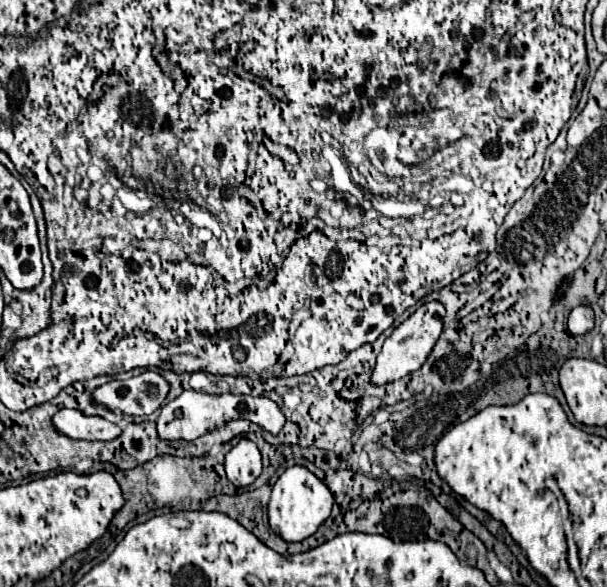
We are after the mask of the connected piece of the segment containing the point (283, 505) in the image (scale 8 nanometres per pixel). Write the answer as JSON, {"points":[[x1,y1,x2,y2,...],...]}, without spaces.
{"points":[[289,467,273,485,271,491,271,501,267,505,267,515,269,515,269,525,275,535,285,539,287,543,291,541,303,541,311,537,319,525,331,515,333,507,333,495,327,489,323,481,319,481,311,471,305,467]]}

